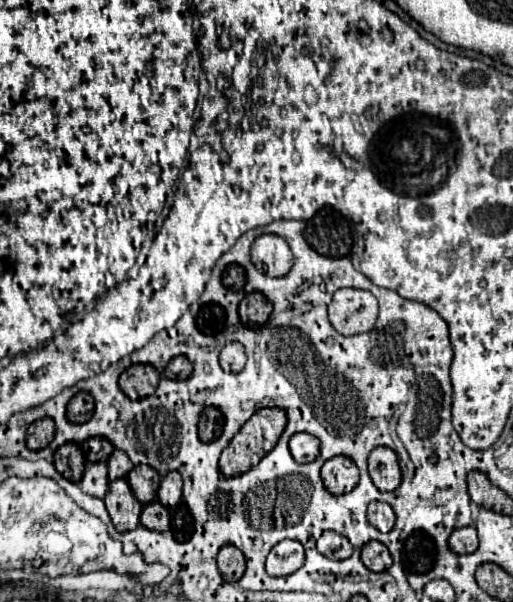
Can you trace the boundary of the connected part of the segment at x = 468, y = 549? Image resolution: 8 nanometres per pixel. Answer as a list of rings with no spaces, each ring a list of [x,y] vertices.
[[[460,527],[448,539],[448,545],[454,553],[474,553],[478,549],[478,537],[474,527]]]

